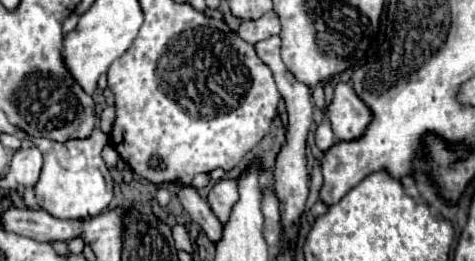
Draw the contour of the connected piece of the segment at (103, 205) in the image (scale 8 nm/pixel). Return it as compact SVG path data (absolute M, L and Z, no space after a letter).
M96 128L92 136L86 140L68 140L62 144L46 138L30 138L30 142L34 142L44 156L42 174L34 186L34 196L42 210L46 210L48 214L60 220L66 220L66 218L84 220L84 218L98 216L108 208L112 200L114 184L112 184L112 174L100 156L104 144L108 142L106 132Z

